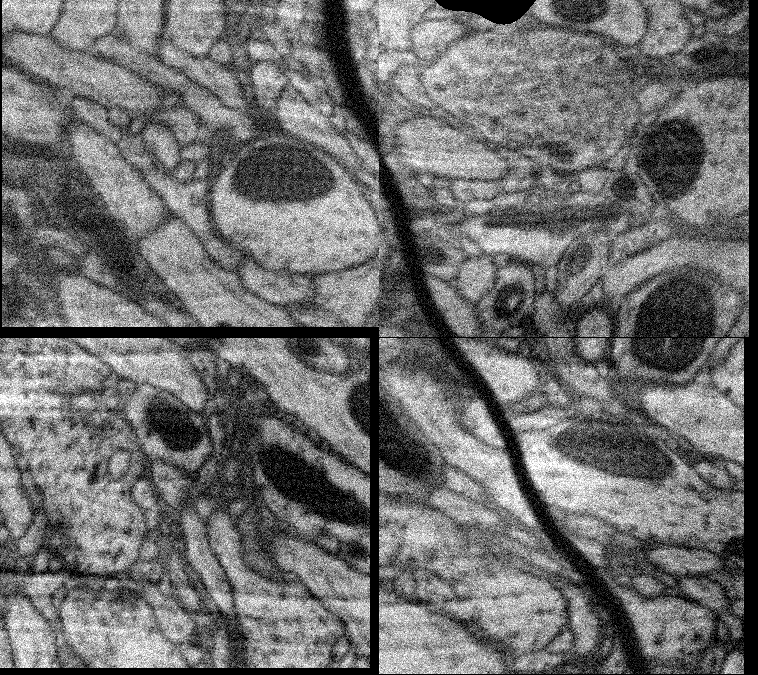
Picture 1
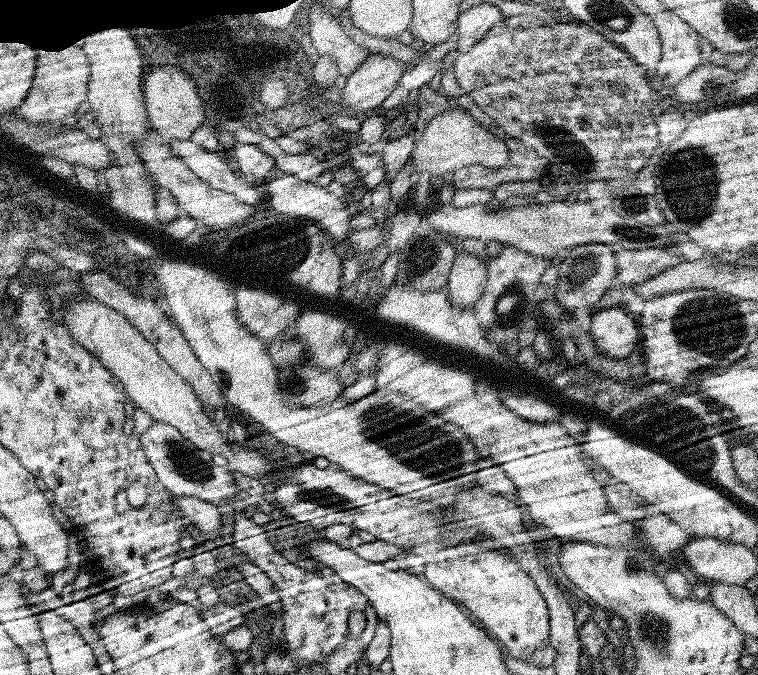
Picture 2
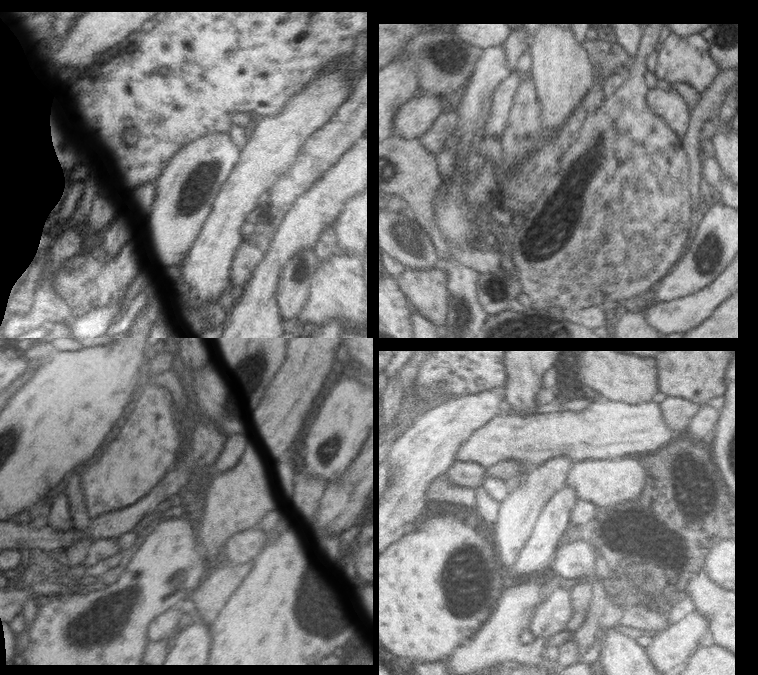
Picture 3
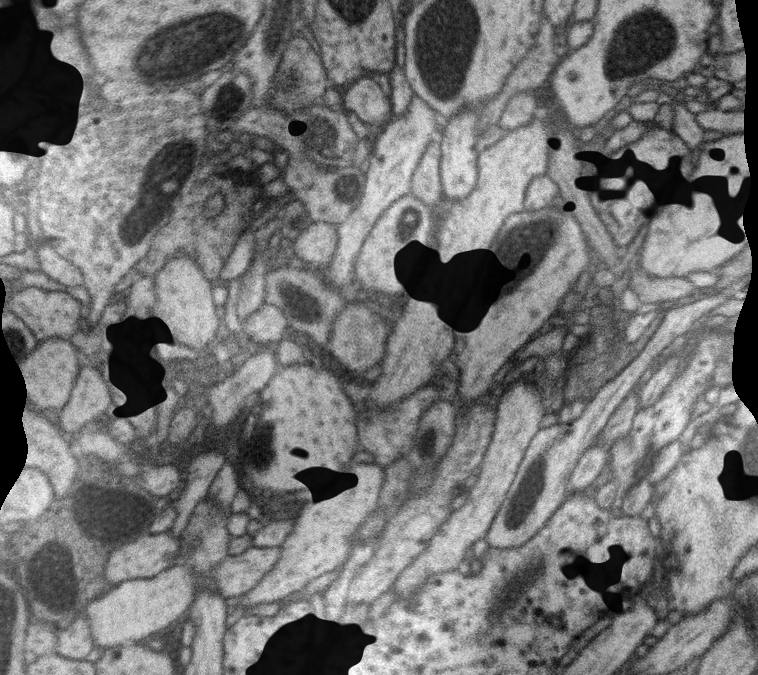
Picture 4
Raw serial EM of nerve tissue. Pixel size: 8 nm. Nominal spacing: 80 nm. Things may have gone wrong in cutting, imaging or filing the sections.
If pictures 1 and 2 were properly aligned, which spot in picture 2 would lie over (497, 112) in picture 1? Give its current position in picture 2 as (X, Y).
(520, 100)

